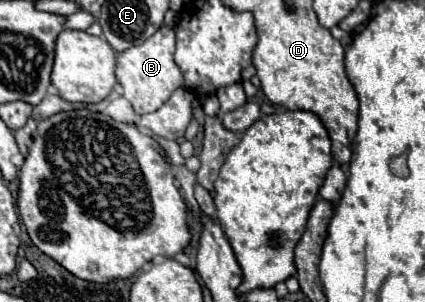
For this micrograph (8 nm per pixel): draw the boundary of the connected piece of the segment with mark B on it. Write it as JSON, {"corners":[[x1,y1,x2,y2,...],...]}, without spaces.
{"corners":[[165,24,143,44,117,54,115,76,117,82,123,86,123,96,131,102,137,114,147,114,157,110,159,106,163,106,163,102,167,102,167,98,177,88,183,86,183,74,177,68,173,54,175,54,175,30]]}

